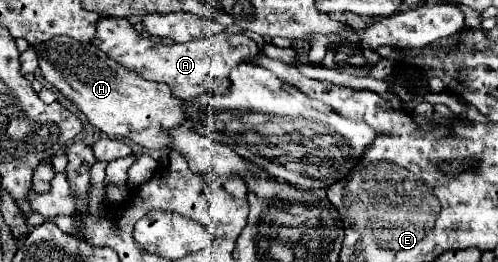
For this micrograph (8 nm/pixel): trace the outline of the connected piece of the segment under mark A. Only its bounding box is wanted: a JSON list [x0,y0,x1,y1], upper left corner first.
[93,19,255,99]

